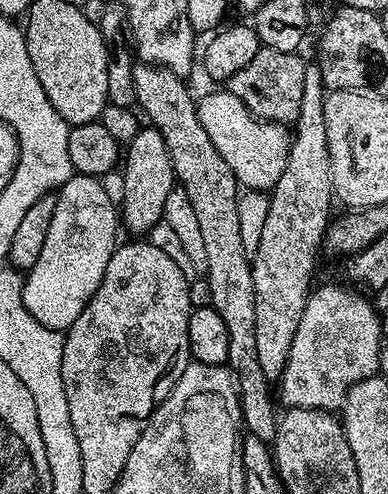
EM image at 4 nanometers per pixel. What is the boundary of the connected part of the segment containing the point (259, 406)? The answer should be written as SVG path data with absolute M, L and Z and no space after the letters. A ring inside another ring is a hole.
M140 61L133 68L133 92L138 109L147 113L146 121L163 134L165 148L169 148L169 160L173 160L173 172L176 183L189 196L189 204L193 208L193 216L197 216L197 224L201 228L201 240L205 243L205 279L211 293L210 306L225 320L225 328L229 331L229 356L226 365L235 375L235 383L239 386L239 403L243 412L243 424L247 434L257 436L263 442L274 443L275 433L279 427L276 399L273 397L272 383L268 382L265 371L257 357L257 312L255 293L253 292L253 272L249 257L249 243L241 236L241 220L239 219L239 200L241 187L235 179L234 172L221 158L220 152L214 148L212 140L201 126L198 119L196 99L191 99L187 86L180 75L169 72L164 66L151 66Z

